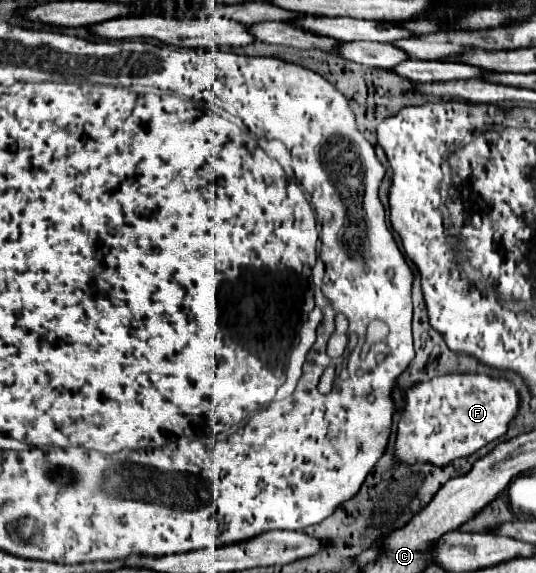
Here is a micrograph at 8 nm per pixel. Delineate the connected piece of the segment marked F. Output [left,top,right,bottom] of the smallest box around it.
[394,373,520,467]

